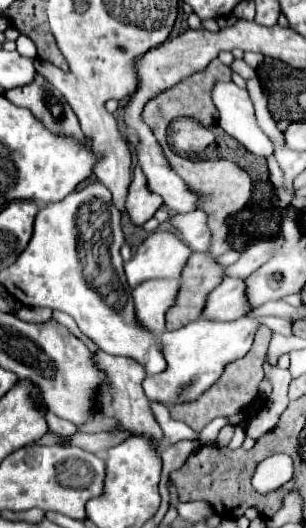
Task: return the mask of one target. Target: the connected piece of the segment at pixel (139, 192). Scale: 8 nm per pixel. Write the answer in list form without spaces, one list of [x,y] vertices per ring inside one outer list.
[[[136,166],[134,168],[134,180],[128,192],[128,200],[126,200],[126,210],[130,220],[136,226],[142,226],[146,220],[150,220],[156,210],[162,206],[162,196],[150,192],[148,184],[146,184],[146,176],[142,174],[142,168]]]

